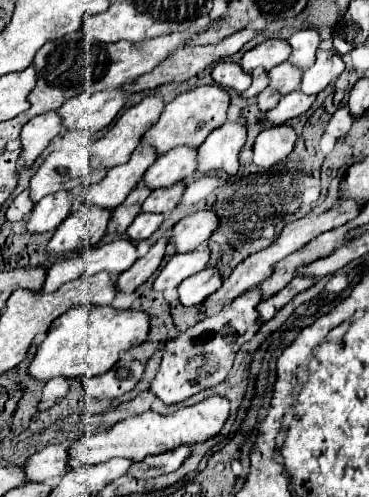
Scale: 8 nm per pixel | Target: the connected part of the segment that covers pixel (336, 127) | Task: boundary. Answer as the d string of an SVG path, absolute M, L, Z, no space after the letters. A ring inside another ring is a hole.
M339 108L331 118L329 122L325 124L325 134L333 136L333 138L341 138L341 134L347 134L349 128L353 124L353 118L349 114L347 108Z

